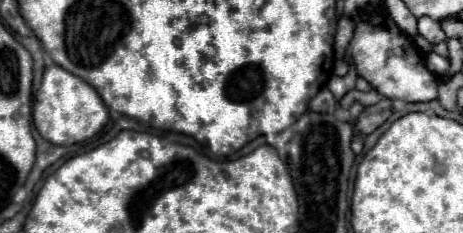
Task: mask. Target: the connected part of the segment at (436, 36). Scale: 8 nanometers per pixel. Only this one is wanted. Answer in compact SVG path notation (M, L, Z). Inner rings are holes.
M424 16L424 18L418 18L418 34L422 38L426 38L430 44L438 44L442 40L446 40L446 34L442 32L440 28L440 22Z

